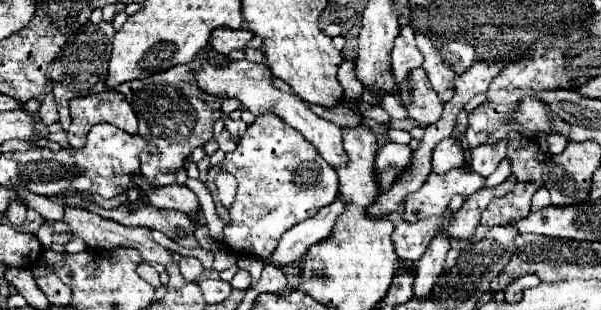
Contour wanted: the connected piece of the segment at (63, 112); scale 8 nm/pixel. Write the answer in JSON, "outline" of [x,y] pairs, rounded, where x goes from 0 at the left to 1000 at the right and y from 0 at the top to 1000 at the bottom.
{"outline":[[[168,68],[161,81],[141,74],[121,119],[115,119],[115,132],[108,132],[101,171],[88,197],[82,248],[88,268],[88,306],[95,326],[98,390],[108,423],[118,397],[118,371],[115,371],[115,345],[111,345],[115,326],[121,313],[135,313],[151,294],[175,294],[175,248],[178,248],[188,113],[191,113],[191,94],[188,94],[188,74],[181,74],[181,68]]]}

